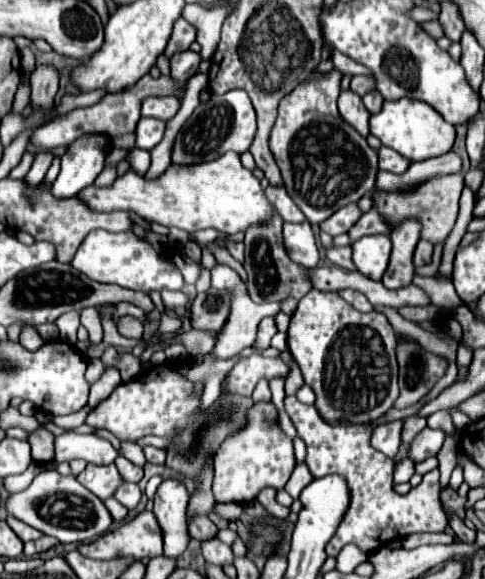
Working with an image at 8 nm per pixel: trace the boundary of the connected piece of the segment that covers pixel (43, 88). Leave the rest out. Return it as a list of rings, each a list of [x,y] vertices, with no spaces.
[[[51,64],[35,66],[31,74],[31,106],[53,106],[59,88],[59,70]]]

